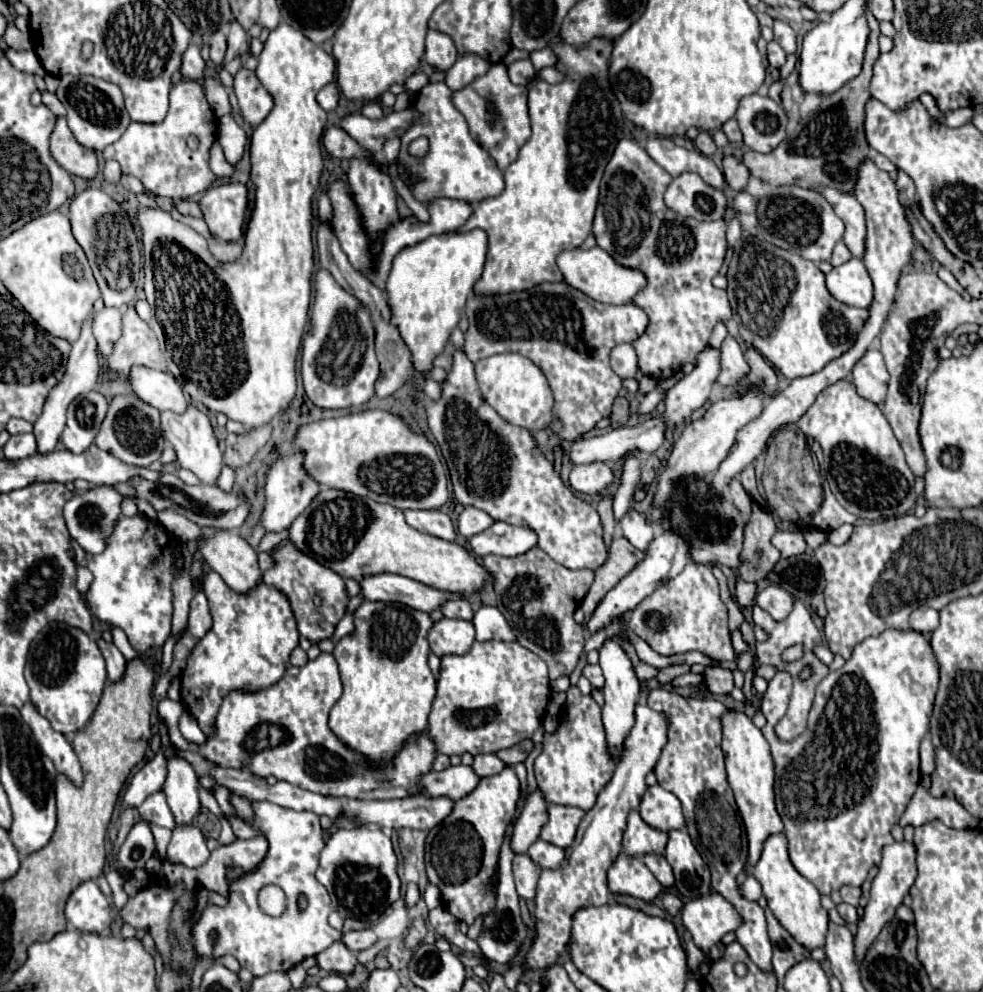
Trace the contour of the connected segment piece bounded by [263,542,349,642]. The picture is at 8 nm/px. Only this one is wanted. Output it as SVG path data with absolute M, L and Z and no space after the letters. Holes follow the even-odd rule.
M281 542L279 546L275 546L273 548L273 558L277 560L277 564L275 564L275 568L271 568L263 574L263 582L267 586L277 588L279 592L283 592L287 596L287 600L291 604L291 610L295 614L295 620L297 620L299 634L309 638L311 642L331 638L337 622L343 618L343 614L347 610L347 602L349 602L343 578L339 574L335 574L333 570L321 566L313 558L307 558L305 554L301 554L289 542ZM295 584L305 586L309 590L309 594L313 594L305 604L295 596Z

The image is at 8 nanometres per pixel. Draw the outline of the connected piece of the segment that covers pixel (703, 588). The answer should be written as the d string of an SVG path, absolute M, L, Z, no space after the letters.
M689 562L681 574L665 582L631 612L629 628L655 652L665 656L697 650L715 660L735 660L727 626L727 608L719 598L719 586L711 572L711 564Z

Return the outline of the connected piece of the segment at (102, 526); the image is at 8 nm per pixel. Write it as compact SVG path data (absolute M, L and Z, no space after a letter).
M95 486L83 494L75 494L63 508L65 524L71 534L79 542L79 546L89 554L99 554L103 550L103 538L111 534L111 526L115 526L115 518L121 516L121 500L123 496L117 494L111 486Z

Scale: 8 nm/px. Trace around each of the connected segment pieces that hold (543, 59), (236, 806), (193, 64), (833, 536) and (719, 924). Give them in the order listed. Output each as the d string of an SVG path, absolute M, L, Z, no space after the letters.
M544 48L543 50L534 51L530 54L530 59L535 68L535 80L529 84L529 86L533 86L535 82L537 82L539 78L539 71L547 66L555 66L558 59L554 52L549 48Z
M231 796L229 798L235 814L239 818L243 818L247 824L253 824L253 818L255 818L255 812L253 812L253 806L251 806L251 800L247 798L241 798L241 796Z
M189 46L185 56L183 56L183 66L181 66L181 72L183 72L183 78L189 78L189 80L201 80L203 78L203 70L205 70L205 62L201 58L201 52L197 46Z
M843 524L843 526L835 528L835 530L831 530L827 540L829 540L831 544L843 544L843 542L847 542L847 538L851 536L851 532L853 532L853 526L851 526L851 524Z
M717 892L687 902L681 916L685 928L693 936L695 946L705 954L707 964L711 962L711 946L719 944L727 932L735 932L743 924L743 918L735 910L735 906Z

